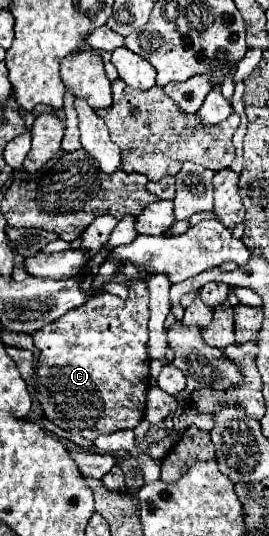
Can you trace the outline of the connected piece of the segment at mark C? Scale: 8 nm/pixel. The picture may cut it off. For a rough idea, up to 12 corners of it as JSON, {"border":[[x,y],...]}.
{"border":[[148,291],[38,329],[44,415],[88,441],[134,429]]}

